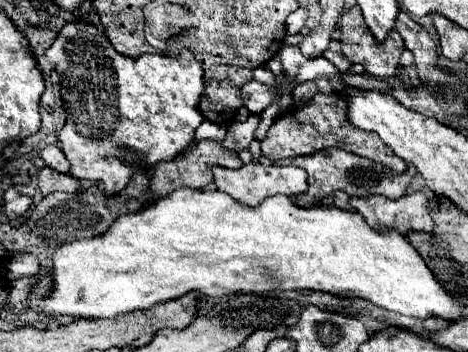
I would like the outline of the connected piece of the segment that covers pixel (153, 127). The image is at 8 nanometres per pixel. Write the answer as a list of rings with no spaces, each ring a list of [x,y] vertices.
[[[75,18],[59,30],[55,42],[45,52],[45,60],[61,76],[61,98],[67,122],[59,132],[59,146],[71,164],[69,174],[73,178],[101,180],[107,194],[121,192],[137,170],[149,170],[161,160],[173,160],[193,140],[195,128],[203,122],[199,112],[199,98],[205,90],[203,68],[191,50],[183,50],[177,58],[161,54],[125,58],[95,24]]]

